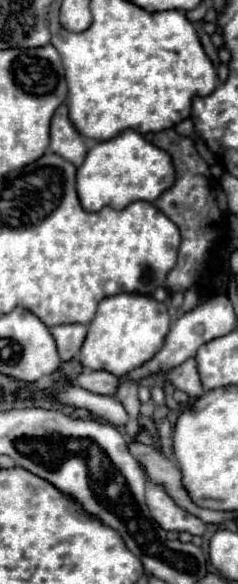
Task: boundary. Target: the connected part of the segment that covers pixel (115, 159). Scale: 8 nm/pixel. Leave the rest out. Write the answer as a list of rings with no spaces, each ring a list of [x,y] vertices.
[[[124,131],[110,141],[94,145],[78,169],[78,197],[86,211],[100,211],[102,207],[126,209],[134,201],[152,203],[174,183],[176,169],[170,155],[146,141],[138,131]]]

